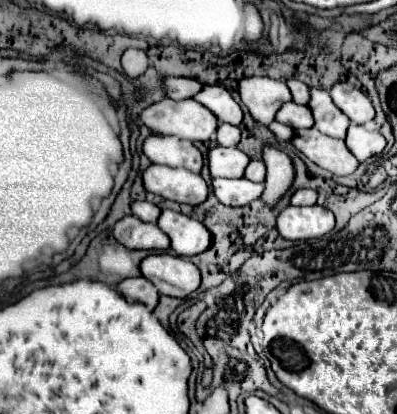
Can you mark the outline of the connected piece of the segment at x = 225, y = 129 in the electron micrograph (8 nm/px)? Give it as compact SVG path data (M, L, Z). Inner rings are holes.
M221 123L221 125L217 127L217 143L223 145L223 147L233 147L233 145L237 145L237 143L239 143L239 137L241 137L241 133L239 133L239 127L235 127L235 125Z

